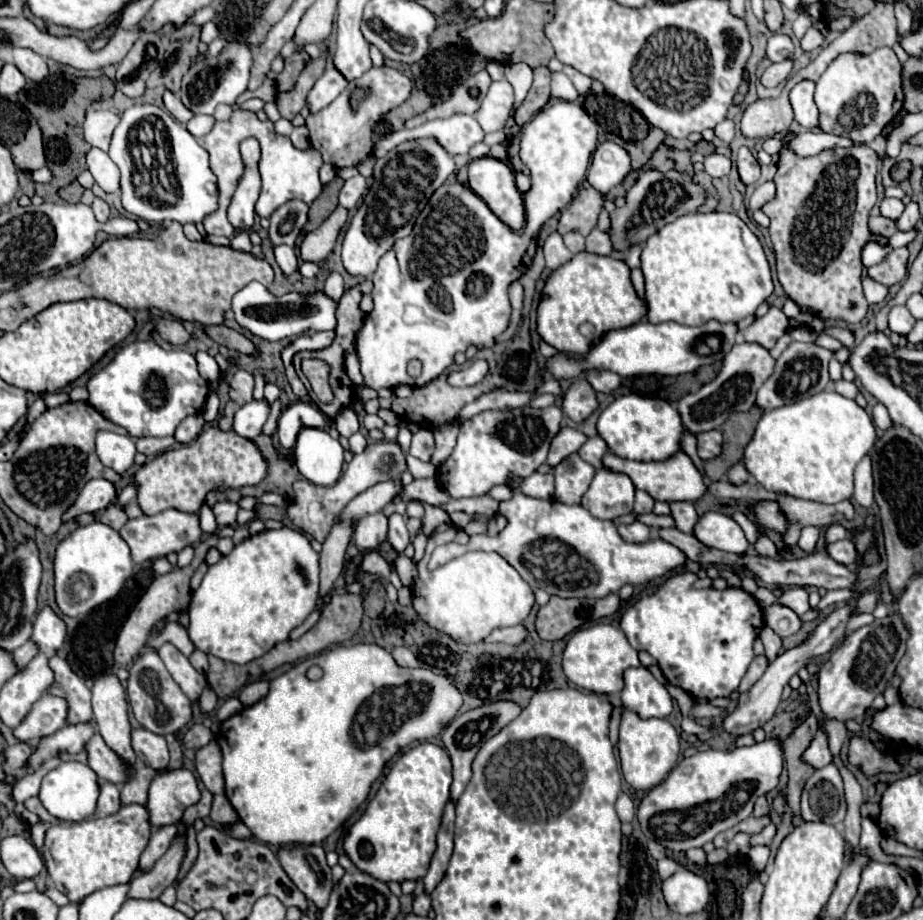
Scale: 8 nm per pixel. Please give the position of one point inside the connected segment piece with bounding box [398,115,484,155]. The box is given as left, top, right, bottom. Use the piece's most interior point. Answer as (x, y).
(458, 133)

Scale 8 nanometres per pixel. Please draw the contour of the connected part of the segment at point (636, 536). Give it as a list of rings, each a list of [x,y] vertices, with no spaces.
[[[630,523],[630,525],[618,525],[618,533],[624,541],[628,543],[644,543],[650,539],[650,527],[646,527],[644,523]]]

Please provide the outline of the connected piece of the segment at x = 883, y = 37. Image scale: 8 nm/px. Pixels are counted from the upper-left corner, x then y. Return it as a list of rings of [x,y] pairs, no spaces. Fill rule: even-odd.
[[[876,3],[876,7],[870,13],[856,19],[850,29],[840,33],[838,51],[836,51],[836,45],[832,45],[832,51],[824,51],[824,63],[828,63],[832,57],[844,51],[872,53],[880,47],[894,47],[896,39],[898,39],[898,33],[896,33],[894,5]],[[848,37],[850,37],[850,47],[848,47]]]

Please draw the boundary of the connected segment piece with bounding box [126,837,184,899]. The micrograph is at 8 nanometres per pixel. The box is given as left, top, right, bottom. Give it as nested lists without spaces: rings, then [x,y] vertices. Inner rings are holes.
[[[176,837],[170,849],[154,863],[154,867],[142,875],[136,875],[130,883],[128,899],[158,899],[162,891],[178,877],[180,863],[184,859],[184,837]]]

